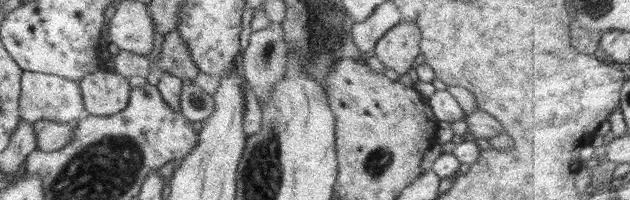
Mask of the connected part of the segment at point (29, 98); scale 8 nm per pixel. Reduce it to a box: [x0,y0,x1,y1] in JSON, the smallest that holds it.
[19,72,86,123]

